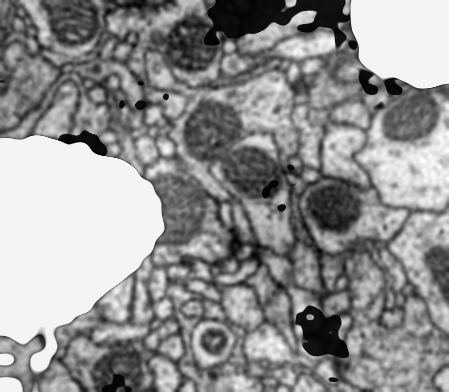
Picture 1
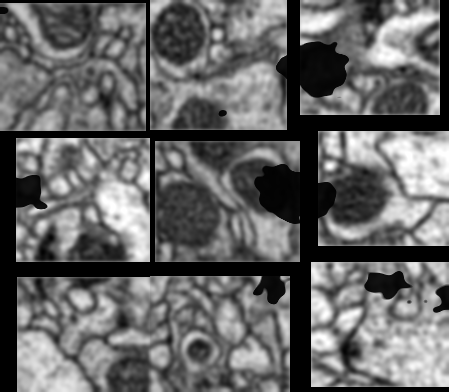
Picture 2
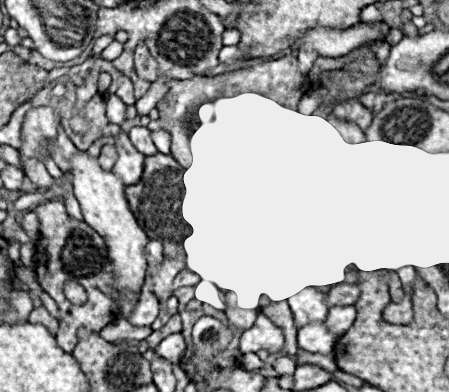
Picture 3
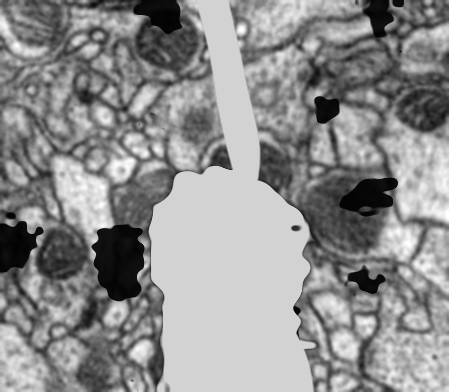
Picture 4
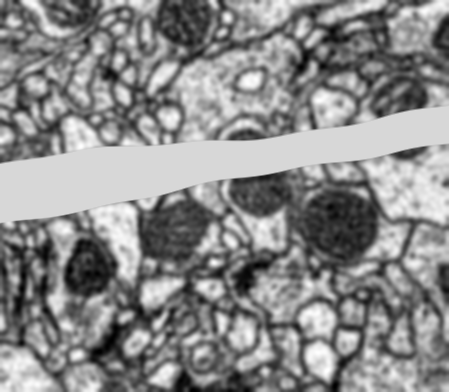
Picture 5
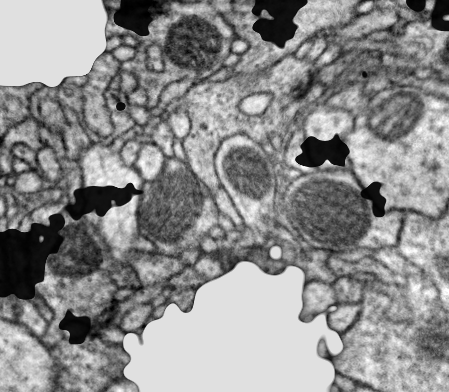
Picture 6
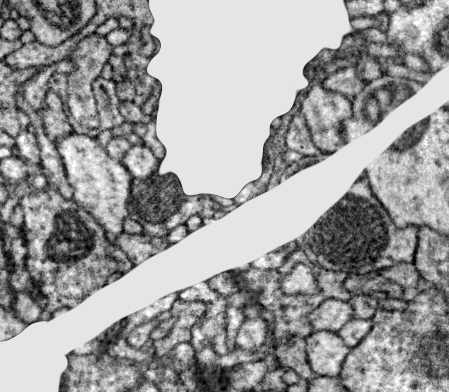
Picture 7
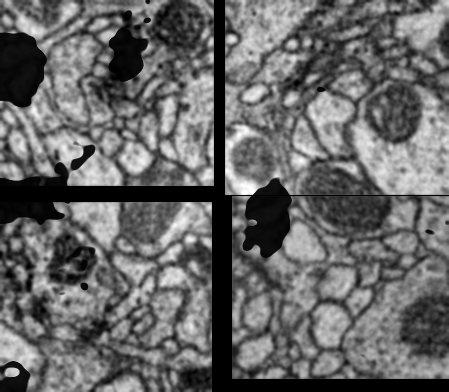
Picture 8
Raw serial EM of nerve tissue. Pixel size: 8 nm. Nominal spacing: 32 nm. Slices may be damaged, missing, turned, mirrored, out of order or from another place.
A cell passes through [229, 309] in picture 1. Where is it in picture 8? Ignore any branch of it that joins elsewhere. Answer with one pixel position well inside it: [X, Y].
[258, 310]

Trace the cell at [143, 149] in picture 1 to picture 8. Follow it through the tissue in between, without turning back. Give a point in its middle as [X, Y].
[148, 134]

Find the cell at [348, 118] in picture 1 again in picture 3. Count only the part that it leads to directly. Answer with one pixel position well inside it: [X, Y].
[348, 112]

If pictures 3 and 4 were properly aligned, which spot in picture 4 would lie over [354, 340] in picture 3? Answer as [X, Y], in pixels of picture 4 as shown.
[378, 347]

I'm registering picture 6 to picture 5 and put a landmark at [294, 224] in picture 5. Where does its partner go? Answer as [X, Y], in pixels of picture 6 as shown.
[283, 212]

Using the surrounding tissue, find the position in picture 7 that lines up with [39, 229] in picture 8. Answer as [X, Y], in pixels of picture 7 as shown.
[39, 203]

